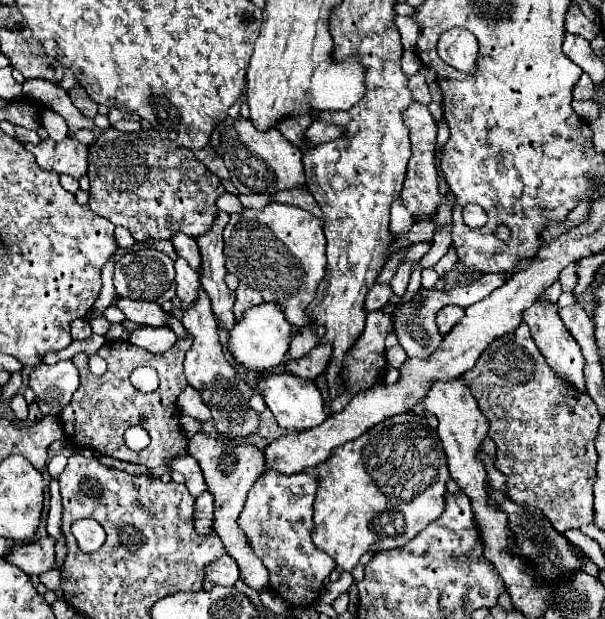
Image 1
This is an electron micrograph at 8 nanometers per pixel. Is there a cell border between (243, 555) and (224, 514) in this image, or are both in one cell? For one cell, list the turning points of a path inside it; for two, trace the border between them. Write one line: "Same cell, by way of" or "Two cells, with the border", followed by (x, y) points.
Same cell, by way of (233, 535)

